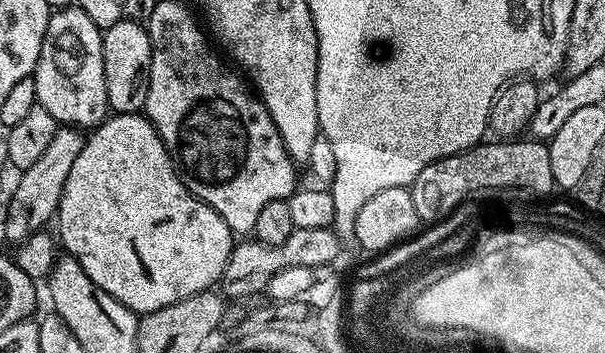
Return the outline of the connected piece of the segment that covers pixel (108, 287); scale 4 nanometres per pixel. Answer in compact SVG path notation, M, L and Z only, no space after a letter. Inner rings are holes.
M143 113L112 114L86 136L81 153L77 153L77 161L73 161L73 169L69 169L69 181L65 181L65 189L61 193L57 212L58 223L57 239L62 250L73 256L81 265L81 269L85 269L85 273L89 273L89 277L97 285L101 285L101 289L105 289L105 293L117 297L117 301L121 301L121 305L125 305L130 311L134 311L140 316L148 315L150 311L157 309L165 309L185 297L193 297L202 291L212 290L224 278L227 262L231 259L233 232L229 229L229 225L225 225L223 218L209 205L205 205L205 201L201 201L193 193L189 193L189 189L185 189L181 177L175 172L173 161L161 141L157 129Z

